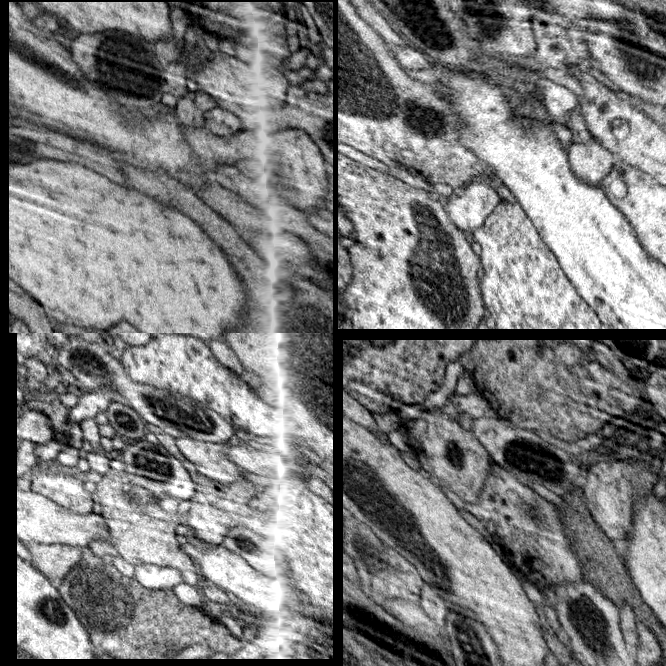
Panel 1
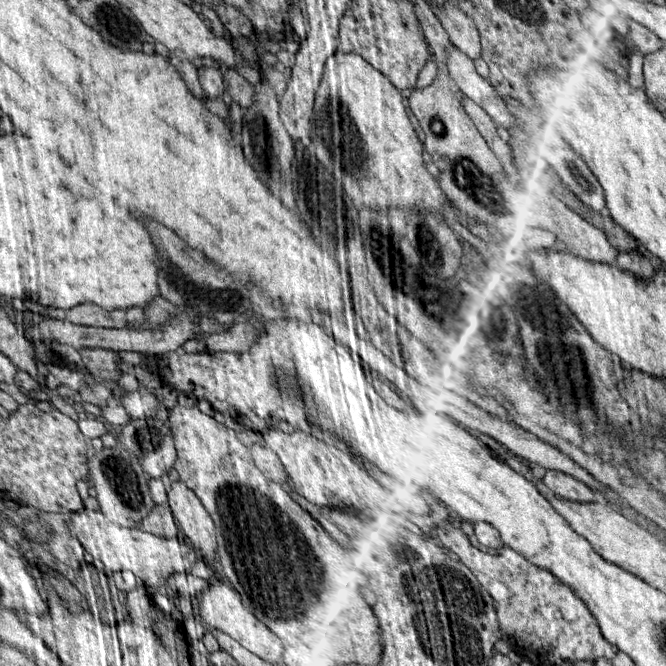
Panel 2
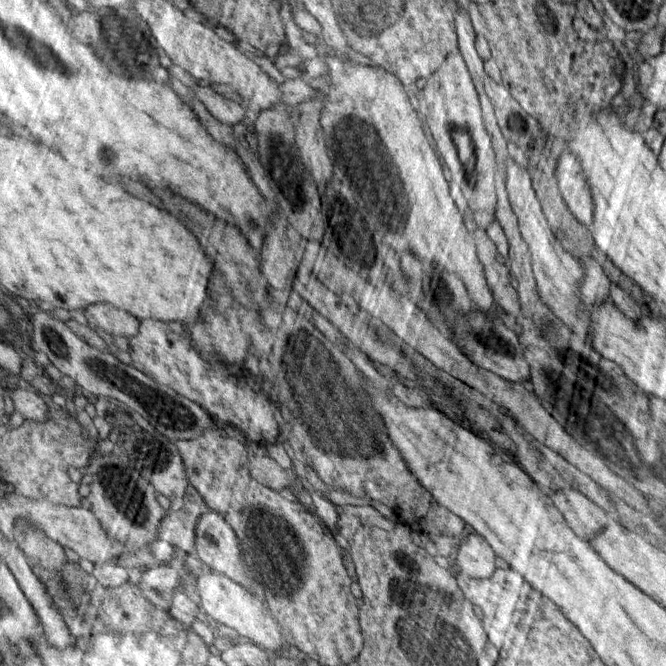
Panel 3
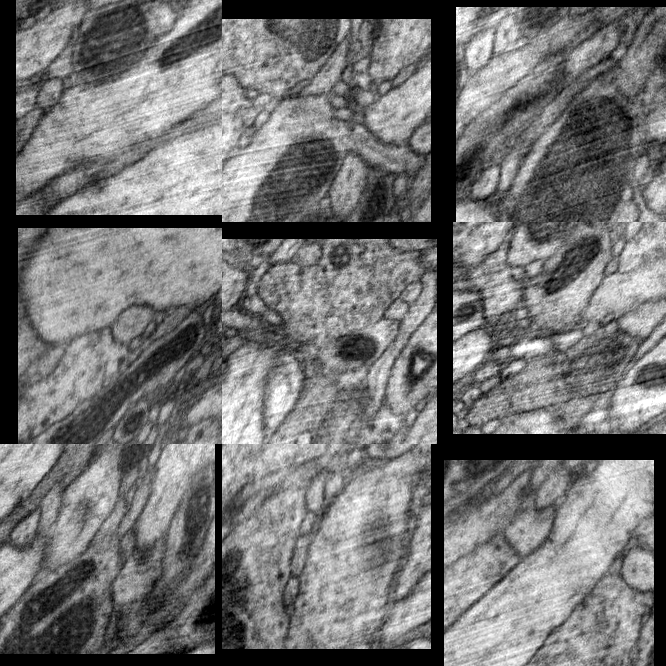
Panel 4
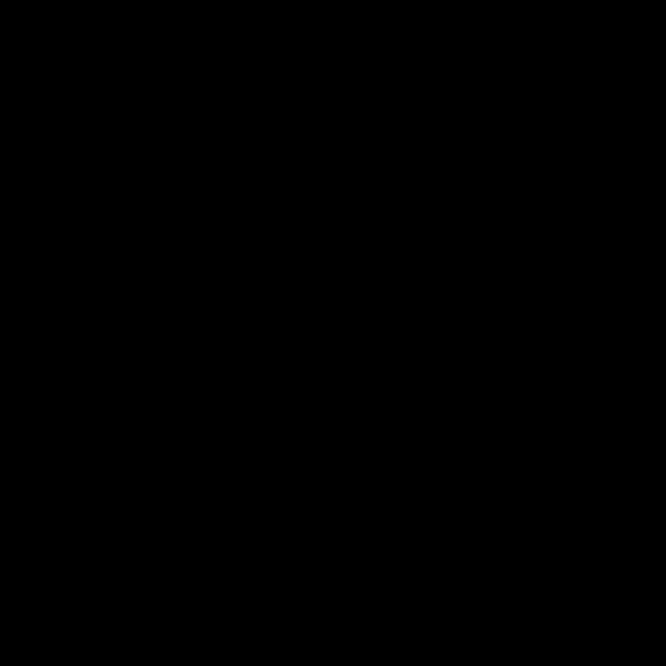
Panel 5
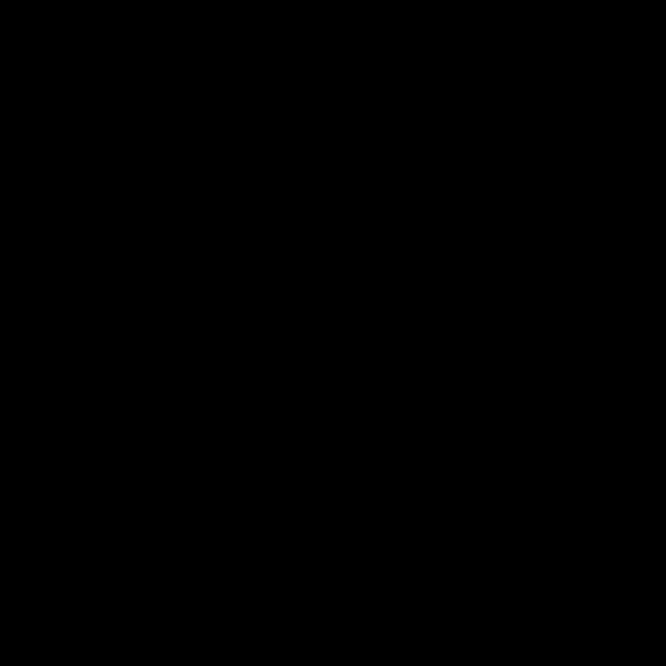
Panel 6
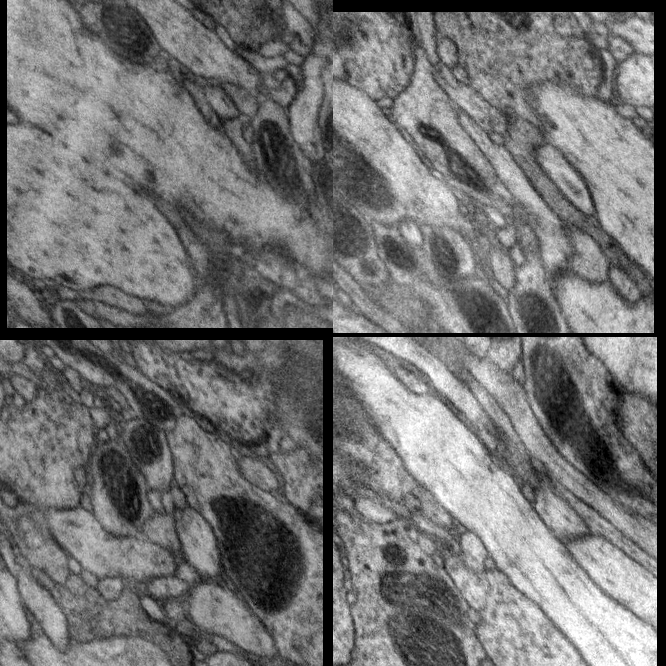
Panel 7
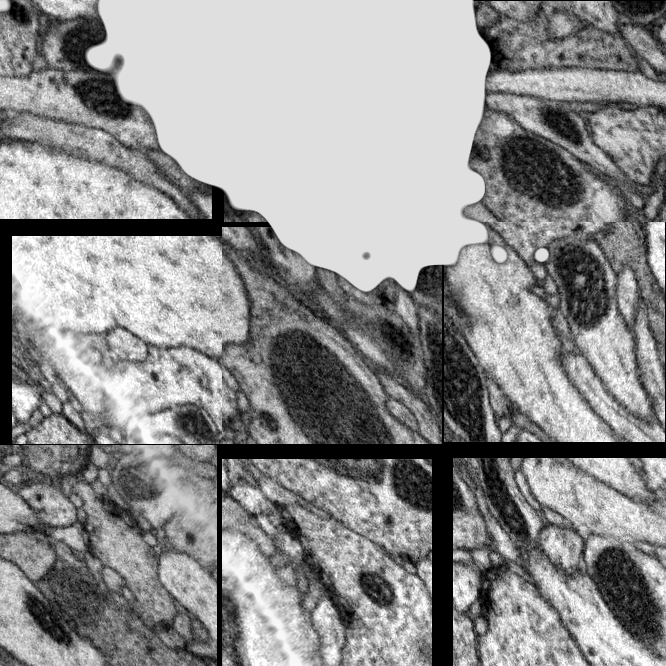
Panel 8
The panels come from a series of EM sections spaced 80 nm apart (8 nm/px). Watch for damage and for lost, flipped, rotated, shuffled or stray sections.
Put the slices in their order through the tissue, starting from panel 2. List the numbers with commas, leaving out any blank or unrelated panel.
2, 7, 3, 4, 1, 8

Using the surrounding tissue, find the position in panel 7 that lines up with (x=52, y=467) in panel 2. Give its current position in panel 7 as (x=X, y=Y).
(x=62, y=457)

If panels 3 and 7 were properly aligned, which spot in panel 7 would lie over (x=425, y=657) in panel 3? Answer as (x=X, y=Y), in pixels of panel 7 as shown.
(x=416, y=653)

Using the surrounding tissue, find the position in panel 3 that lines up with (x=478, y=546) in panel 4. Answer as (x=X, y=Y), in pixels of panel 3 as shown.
(x=634, y=535)

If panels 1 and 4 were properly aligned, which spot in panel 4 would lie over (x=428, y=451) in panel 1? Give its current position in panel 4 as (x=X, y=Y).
(x=233, y=127)

